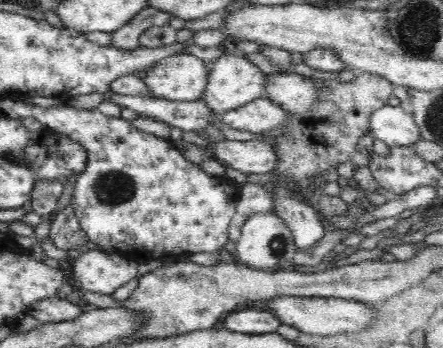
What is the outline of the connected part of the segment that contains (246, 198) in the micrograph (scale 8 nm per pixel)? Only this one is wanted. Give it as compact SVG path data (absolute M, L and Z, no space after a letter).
M247 182L240 191L235 216L229 222L228 240L236 244L241 235L243 222L249 216L262 211L275 211L273 196L266 191L265 186Z

